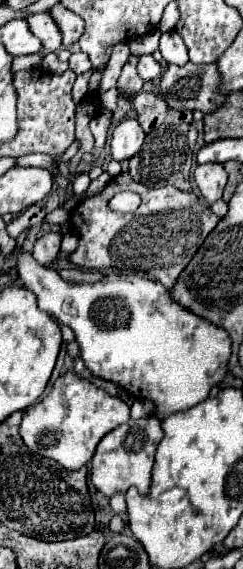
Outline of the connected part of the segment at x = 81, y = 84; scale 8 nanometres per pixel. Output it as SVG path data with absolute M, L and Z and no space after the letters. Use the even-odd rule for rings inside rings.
M104 66L92 67L89 72L85 72L77 76L72 89L73 100L77 105L88 93L88 84L92 73L95 71L100 71Z

